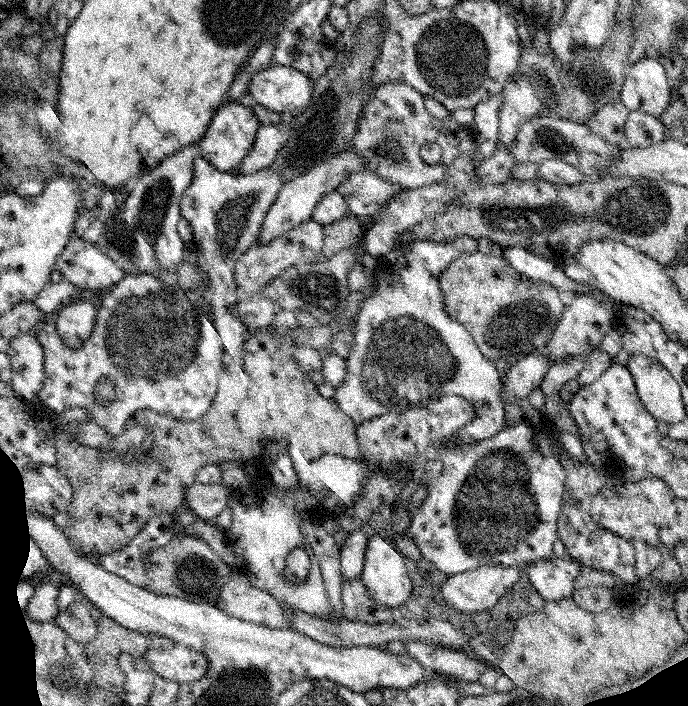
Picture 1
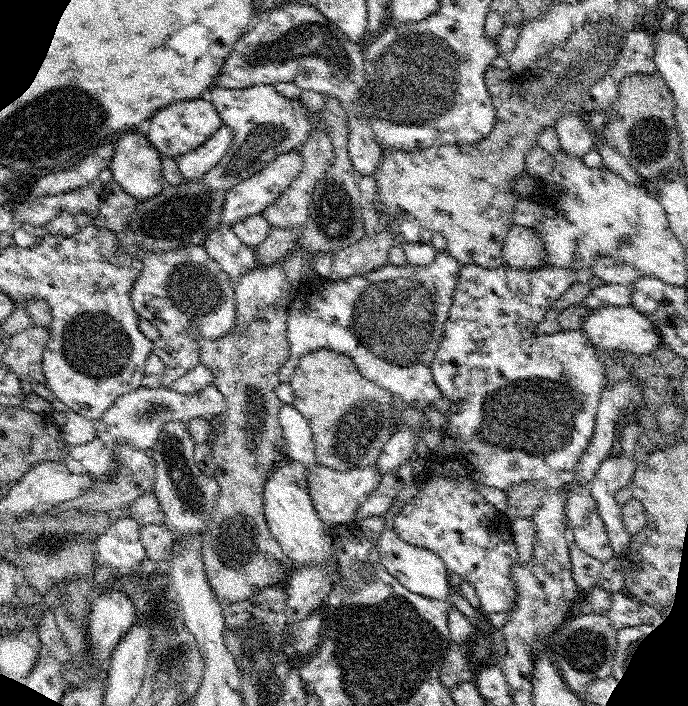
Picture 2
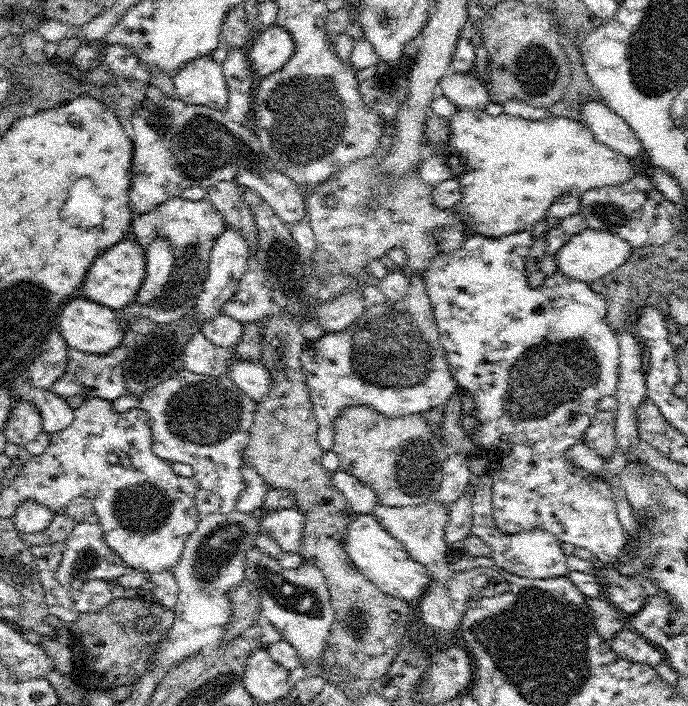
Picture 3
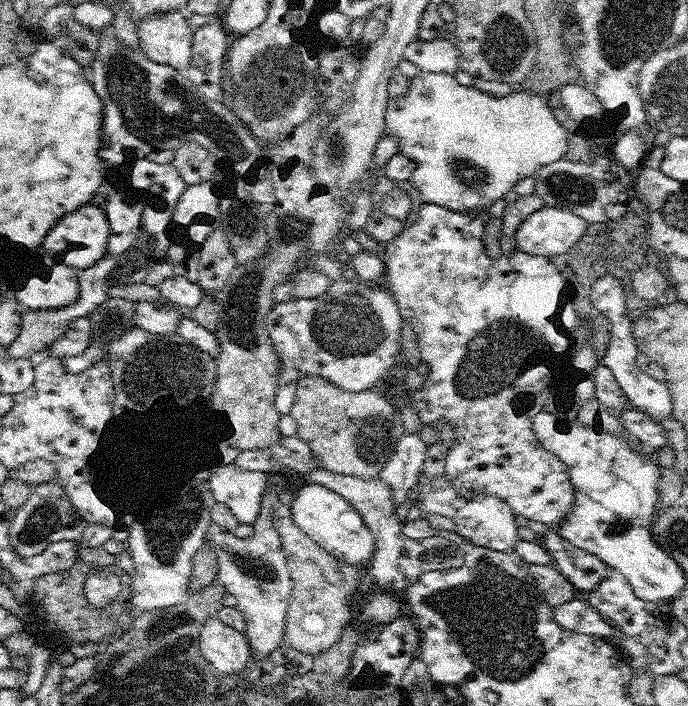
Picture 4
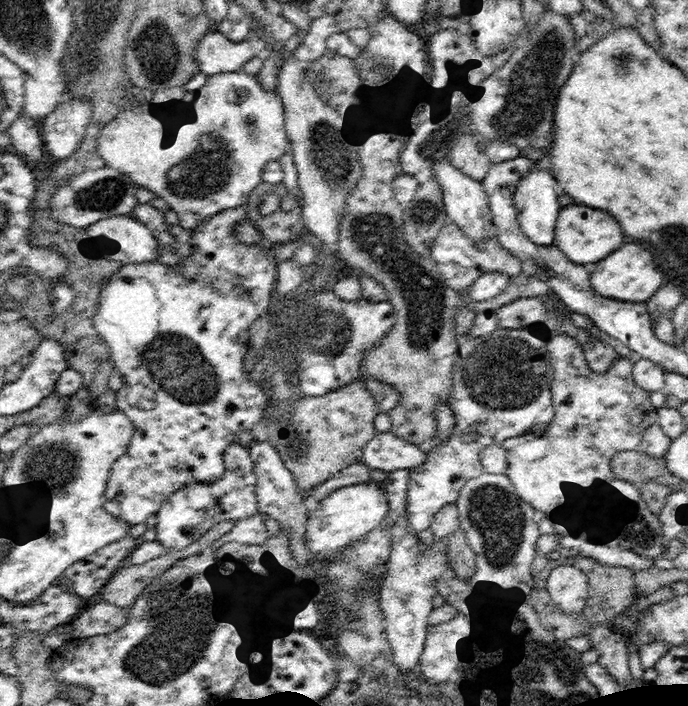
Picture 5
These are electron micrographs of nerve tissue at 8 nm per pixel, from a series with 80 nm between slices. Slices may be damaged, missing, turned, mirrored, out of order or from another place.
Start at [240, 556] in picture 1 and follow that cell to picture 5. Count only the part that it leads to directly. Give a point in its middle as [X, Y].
[206, 155]

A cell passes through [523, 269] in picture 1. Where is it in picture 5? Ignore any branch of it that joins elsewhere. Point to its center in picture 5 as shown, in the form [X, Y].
[384, 452]

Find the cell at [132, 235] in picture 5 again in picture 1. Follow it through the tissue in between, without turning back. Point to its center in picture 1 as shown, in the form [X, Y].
[385, 576]

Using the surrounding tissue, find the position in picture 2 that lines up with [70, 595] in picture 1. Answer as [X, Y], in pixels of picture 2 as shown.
[677, 15]

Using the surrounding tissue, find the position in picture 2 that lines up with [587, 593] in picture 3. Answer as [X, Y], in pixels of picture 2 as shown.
[448, 627]

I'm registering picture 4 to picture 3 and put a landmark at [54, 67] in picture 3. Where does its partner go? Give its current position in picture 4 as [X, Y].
[23, 27]

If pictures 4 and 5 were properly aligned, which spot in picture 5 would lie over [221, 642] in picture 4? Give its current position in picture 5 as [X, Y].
[450, 641]

